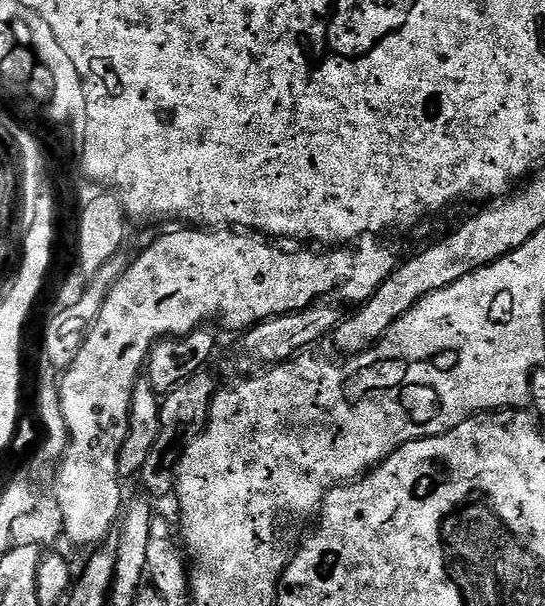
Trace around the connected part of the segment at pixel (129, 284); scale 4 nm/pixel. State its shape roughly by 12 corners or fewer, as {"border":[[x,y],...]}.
{"border":[[230,227],[151,241],[59,380],[55,506],[100,545],[123,508],[132,390],[158,340],[241,334],[399,263],[381,234],[280,248]]}

